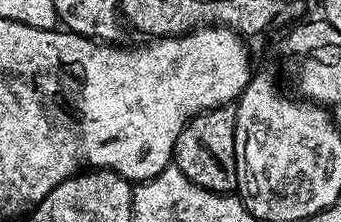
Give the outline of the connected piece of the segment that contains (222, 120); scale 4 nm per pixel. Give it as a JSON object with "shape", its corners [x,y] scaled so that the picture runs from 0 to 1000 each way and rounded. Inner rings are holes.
{"shape":[[[666,473],[660,482],[628,482],[619,500],[598,500],[587,518],[572,518],[566,536],[551,545],[551,563],[540,563],[540,581],[510,658],[504,734],[507,748],[528,761],[528,779],[540,779],[540,797],[551,797],[551,815],[563,815],[613,860],[628,860],[639,878],[672,878],[698,856],[695,703],[692,495],[683,477]]]}

